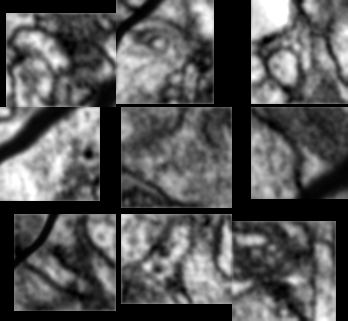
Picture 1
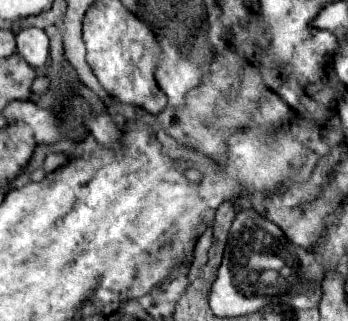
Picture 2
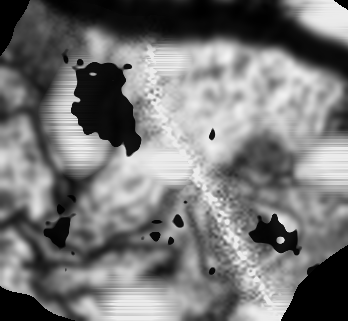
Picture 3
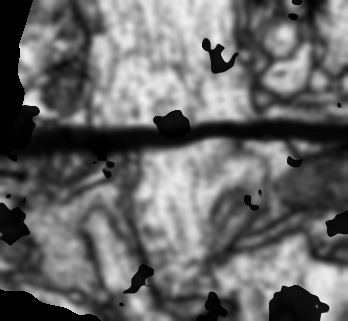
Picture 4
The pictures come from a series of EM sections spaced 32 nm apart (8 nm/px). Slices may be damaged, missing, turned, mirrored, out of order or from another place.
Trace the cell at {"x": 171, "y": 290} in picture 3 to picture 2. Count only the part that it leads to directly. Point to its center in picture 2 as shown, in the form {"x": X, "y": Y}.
{"x": 334, "y": 227}

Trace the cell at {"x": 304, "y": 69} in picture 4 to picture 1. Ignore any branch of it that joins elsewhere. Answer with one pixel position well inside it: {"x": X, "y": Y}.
{"x": 28, "y": 42}

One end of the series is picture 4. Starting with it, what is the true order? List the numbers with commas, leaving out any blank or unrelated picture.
4, 3, 2, 1

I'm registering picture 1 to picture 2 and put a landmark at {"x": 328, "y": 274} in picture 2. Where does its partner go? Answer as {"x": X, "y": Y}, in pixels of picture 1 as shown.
{"x": 315, "y": 245}

